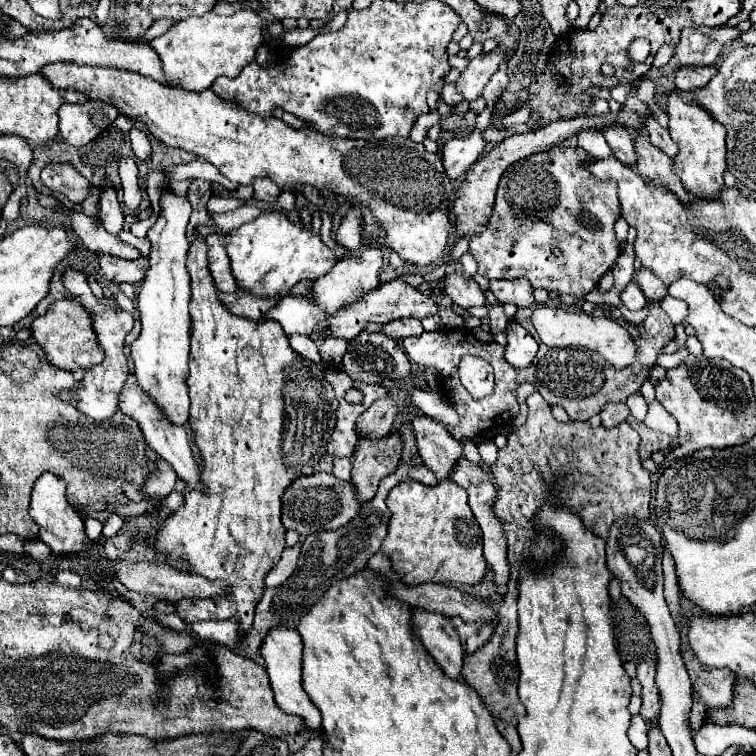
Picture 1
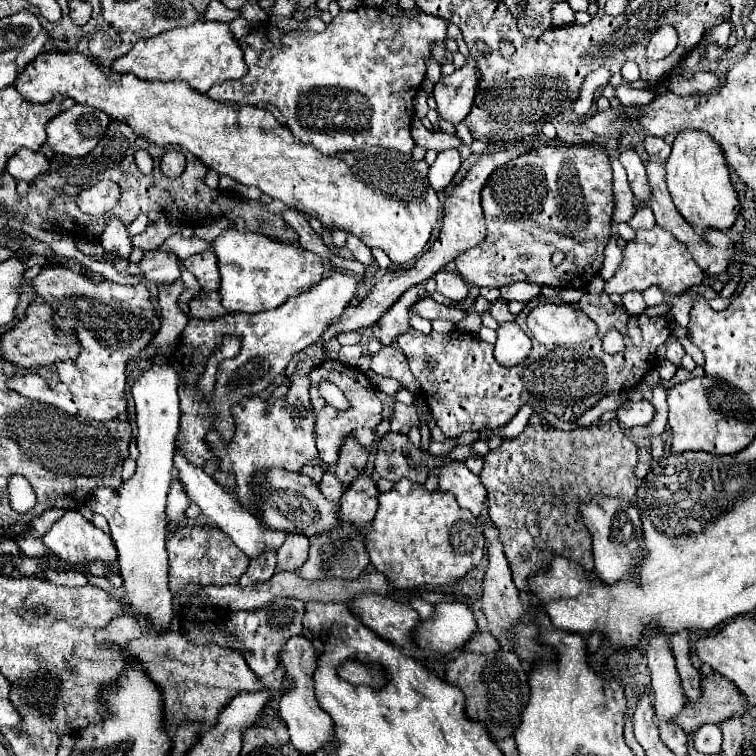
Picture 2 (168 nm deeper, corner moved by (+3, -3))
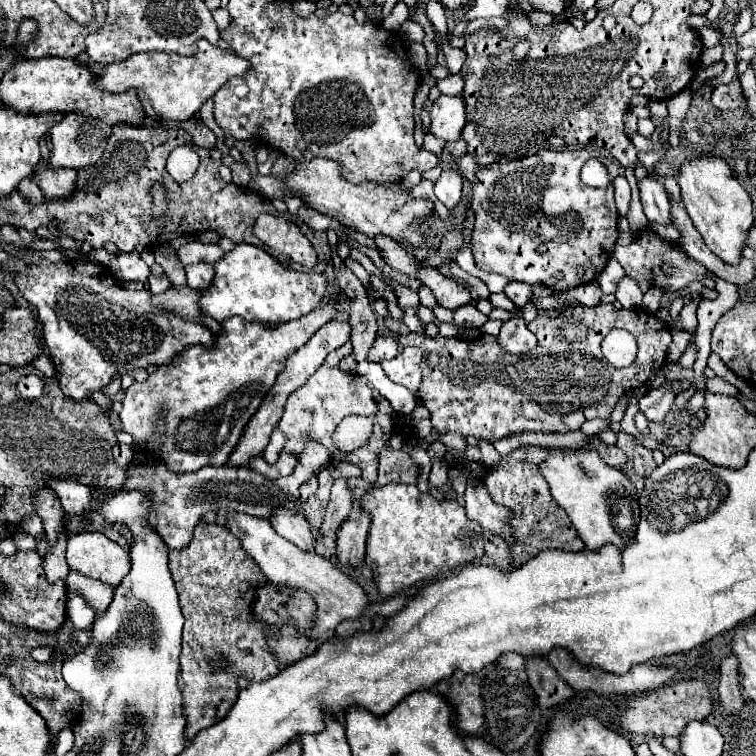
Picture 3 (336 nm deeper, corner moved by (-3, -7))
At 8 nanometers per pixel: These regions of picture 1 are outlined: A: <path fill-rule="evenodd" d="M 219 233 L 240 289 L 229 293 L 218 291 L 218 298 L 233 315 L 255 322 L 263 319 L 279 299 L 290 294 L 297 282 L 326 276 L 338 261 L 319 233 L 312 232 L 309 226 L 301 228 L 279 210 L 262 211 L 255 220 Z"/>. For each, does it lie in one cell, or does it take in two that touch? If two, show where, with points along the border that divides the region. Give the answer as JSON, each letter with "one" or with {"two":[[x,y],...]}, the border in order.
{"A":{"two":[[239,289],[258,296],[271,298],[277,296],[279,298]]}}

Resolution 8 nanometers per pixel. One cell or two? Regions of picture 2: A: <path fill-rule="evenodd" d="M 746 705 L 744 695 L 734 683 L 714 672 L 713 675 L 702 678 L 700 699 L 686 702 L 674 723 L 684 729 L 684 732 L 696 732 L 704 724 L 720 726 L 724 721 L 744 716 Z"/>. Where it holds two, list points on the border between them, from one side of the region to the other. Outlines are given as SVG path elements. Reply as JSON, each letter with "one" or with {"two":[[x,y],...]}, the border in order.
{"A":"one"}

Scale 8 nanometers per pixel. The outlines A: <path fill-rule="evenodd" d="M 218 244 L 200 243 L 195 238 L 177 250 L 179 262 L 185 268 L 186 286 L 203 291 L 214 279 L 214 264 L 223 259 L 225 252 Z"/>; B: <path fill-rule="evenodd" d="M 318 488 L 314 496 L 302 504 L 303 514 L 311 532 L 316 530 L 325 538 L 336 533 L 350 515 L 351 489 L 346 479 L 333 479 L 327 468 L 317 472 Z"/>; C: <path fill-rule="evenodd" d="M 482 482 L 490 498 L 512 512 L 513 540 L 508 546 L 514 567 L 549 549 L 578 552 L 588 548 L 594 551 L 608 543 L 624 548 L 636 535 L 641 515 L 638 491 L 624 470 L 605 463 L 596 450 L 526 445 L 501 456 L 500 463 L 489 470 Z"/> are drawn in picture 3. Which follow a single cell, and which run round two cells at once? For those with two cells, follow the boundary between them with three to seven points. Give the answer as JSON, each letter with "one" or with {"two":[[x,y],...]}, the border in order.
{"A":{"two":[[213,264],[201,261],[184,267]]},"B":{"two":[[334,480],[330,487],[330,496],[318,530]]},"C":{"two":[[547,448],[548,453],[537,466],[537,471],[585,547]]}}

